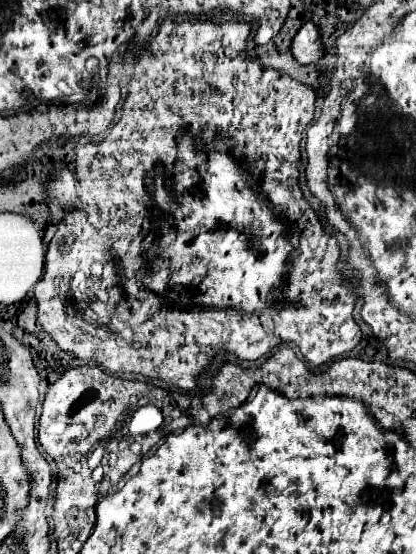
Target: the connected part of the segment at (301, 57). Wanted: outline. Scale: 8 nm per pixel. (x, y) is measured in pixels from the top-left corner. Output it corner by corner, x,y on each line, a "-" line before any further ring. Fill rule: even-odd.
305,23
291,41
291,55
297,63
313,63
321,57
319,29
315,23

